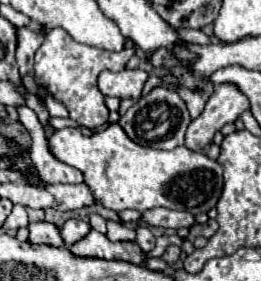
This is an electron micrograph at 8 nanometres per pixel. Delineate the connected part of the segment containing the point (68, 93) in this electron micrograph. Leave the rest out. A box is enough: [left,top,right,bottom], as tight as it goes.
[34,27,136,129]

